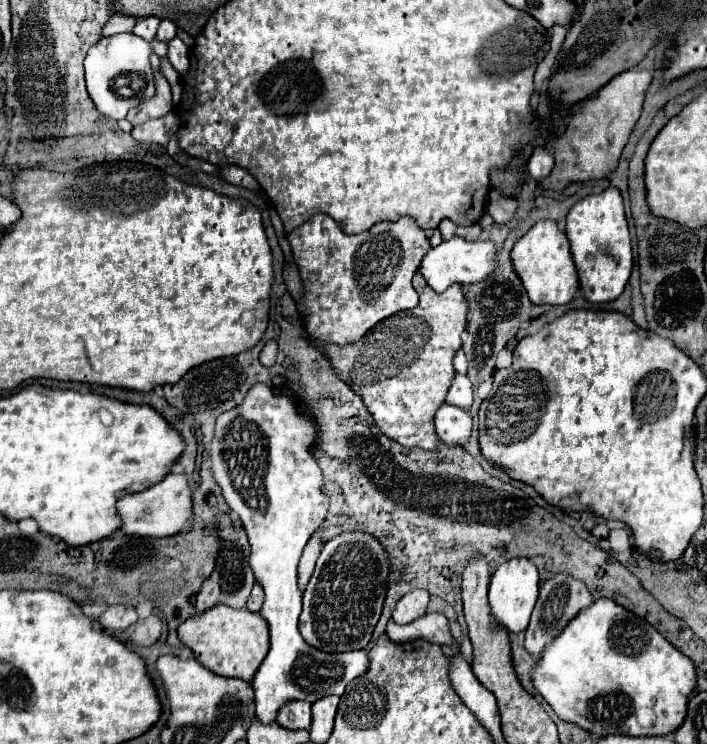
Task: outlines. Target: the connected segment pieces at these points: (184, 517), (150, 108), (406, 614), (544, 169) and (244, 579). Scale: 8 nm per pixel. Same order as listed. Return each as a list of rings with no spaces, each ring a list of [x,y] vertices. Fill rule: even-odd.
[[[168,473],[164,481],[140,491],[140,493],[130,493],[118,499],[116,503],[118,517],[120,517],[120,531],[126,535],[136,535],[136,537],[170,537],[180,531],[190,529],[190,519],[192,519],[192,497],[190,497],[190,487],[186,477],[180,473]]]
[[[156,54],[150,57],[152,69],[154,70],[154,82],[156,86],[156,95],[150,101],[140,103],[138,107],[128,111],[128,121],[132,125],[146,123],[150,119],[164,117],[172,109],[172,97],[170,97],[170,85],[162,72],[160,71],[160,58]]]
[[[416,589],[416,591],[412,591],[412,593],[406,593],[406,595],[398,601],[398,605],[396,605],[394,613],[392,613],[392,619],[394,619],[396,623],[402,623],[402,625],[404,625],[404,623],[410,623],[410,621],[414,621],[414,619],[418,619],[420,615],[426,613],[428,599],[430,599],[430,593],[424,591],[424,589]]]
[[[536,149],[532,153],[532,157],[528,159],[528,171],[530,171],[530,175],[536,181],[548,177],[548,173],[552,171],[552,157],[550,157],[550,153],[546,149]]]
[[[218,513],[216,521],[218,521],[220,551],[218,551],[218,559],[216,559],[216,567],[214,567],[212,575],[208,577],[208,581],[204,581],[204,585],[200,587],[200,593],[196,597],[198,613],[206,611],[206,609],[210,609],[210,605],[218,605],[218,603],[230,605],[234,609],[242,609],[256,583],[252,567],[250,567],[250,543],[248,543],[246,529],[242,527],[242,523],[238,519],[232,519],[230,513]]]

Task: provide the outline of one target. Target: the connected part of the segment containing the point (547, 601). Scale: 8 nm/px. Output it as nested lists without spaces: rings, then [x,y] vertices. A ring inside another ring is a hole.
[[[556,573],[556,575],[552,575],[540,587],[540,597],[538,597],[538,603],[536,603],[534,611],[532,611],[530,627],[526,629],[526,649],[534,657],[538,657],[540,649],[544,649],[544,645],[548,641],[552,641],[552,635],[560,633],[560,629],[566,625],[566,621],[570,621],[580,609],[588,607],[592,601],[594,599],[592,599],[588,587],[580,579],[572,577],[570,573]]]

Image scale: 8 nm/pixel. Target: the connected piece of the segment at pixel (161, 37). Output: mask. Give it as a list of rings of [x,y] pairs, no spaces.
[[[164,19],[164,21],[160,23],[160,29],[158,29],[158,35],[156,35],[156,41],[164,41],[164,43],[168,43],[168,41],[172,41],[174,37],[176,37],[176,25],[174,25],[172,21]]]

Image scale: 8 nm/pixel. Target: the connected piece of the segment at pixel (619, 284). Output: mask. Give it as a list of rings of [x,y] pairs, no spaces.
[[[608,187],[598,195],[588,195],[578,201],[566,217],[566,235],[584,297],[592,303],[606,303],[620,297],[632,271],[632,239],[620,191]]]

